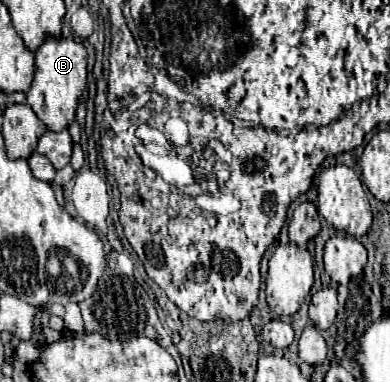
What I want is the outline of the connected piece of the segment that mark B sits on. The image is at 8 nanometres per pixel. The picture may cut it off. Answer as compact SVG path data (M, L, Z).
M48 34L46 40L36 50L34 82L26 96L30 108L34 108L36 116L48 126L48 130L60 132L68 128L68 124L74 120L78 98L86 88L86 66L88 66L88 52L74 38L56 38Z

